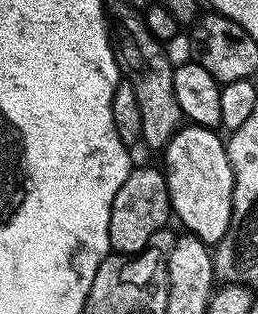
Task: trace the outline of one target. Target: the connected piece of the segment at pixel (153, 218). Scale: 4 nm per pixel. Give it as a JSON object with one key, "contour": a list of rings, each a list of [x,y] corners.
{"contour":[[[132,168],[131,173],[121,183],[121,191],[117,191],[117,199],[113,199],[113,211],[109,219],[109,239],[114,252],[124,255],[142,253],[148,245],[158,237],[160,229],[172,220],[171,200],[167,178],[162,168]]]}

